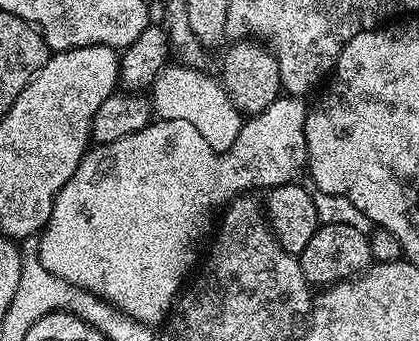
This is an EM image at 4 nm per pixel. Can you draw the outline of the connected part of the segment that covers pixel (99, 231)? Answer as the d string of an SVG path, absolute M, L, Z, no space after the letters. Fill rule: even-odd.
M283 94L276 101L272 101L272 105L268 105L268 109L264 109L259 115L249 116L243 122L239 136L232 142L231 147L221 153L213 151L209 147L208 143L204 141L204 137L200 135L199 130L191 122L160 118L155 118L148 126L136 133L128 133L128 137L124 137L120 141L99 143L91 146L87 150L86 156L80 161L76 173L72 173L72 177L68 177L68 181L60 189L60 193L52 205L52 211L46 226L42 228L37 236L38 260L42 262L44 269L48 269L48 273L52 273L69 283L75 283L78 287L85 287L87 291L100 296L103 301L112 304L117 311L124 312L125 315L132 317L136 322L147 325L161 324L169 316L170 309L174 306L174 300L178 298L184 284L187 282L188 276L195 270L196 264L199 262L198 242L205 237L206 230L208 230L208 235L212 224L215 222L216 212L225 208L227 203L231 203L239 195L253 192L255 190L253 187L269 189L279 187L285 183L295 182L299 178L298 170L301 167L303 170L307 166L304 125L306 124L308 107L307 104L302 103L305 102L301 98Z

